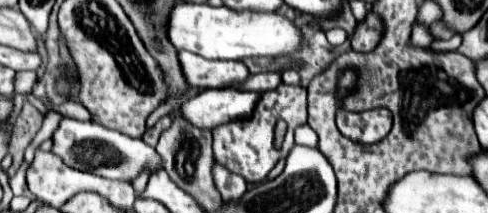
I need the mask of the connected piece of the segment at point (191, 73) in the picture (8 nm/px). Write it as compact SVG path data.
M179 51L179 61L191 87L223 89L243 83L249 77L249 69L243 61L211 61L187 51Z

